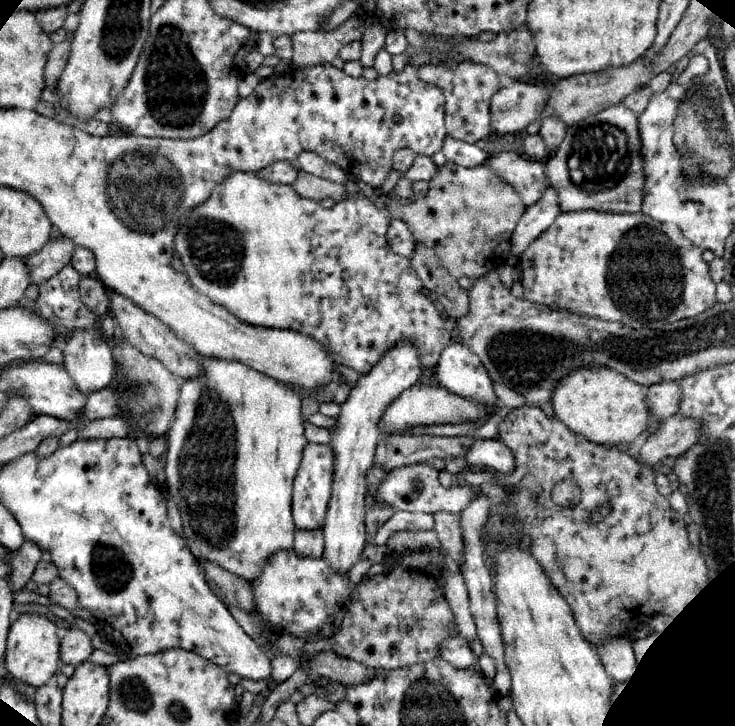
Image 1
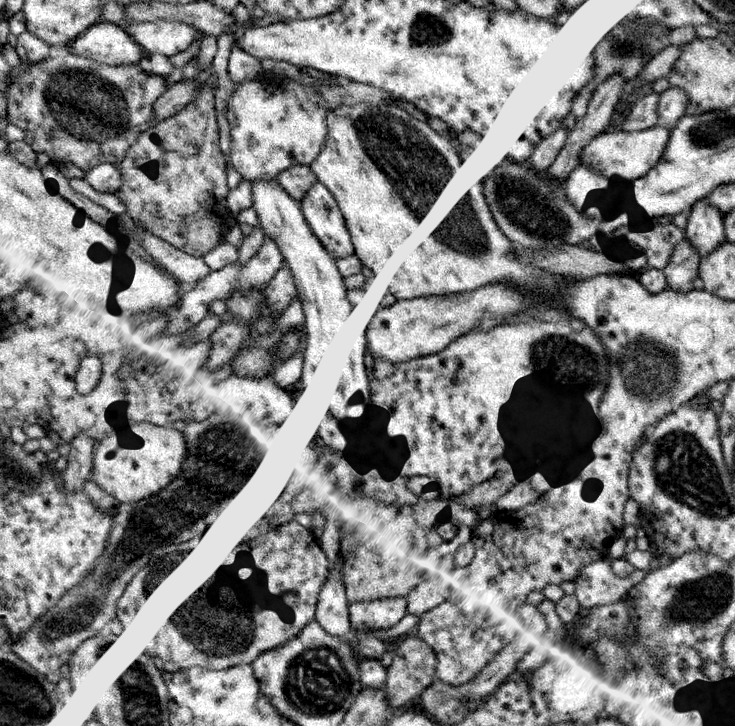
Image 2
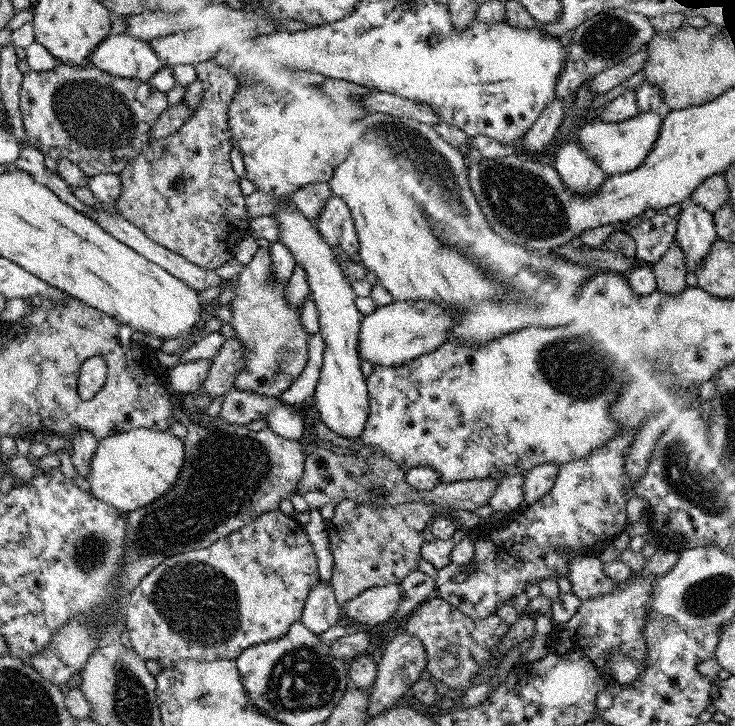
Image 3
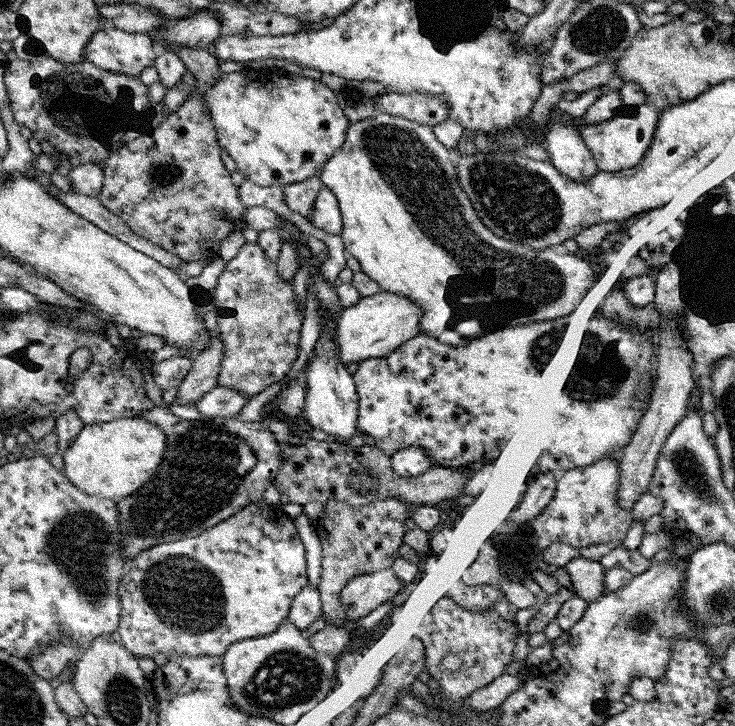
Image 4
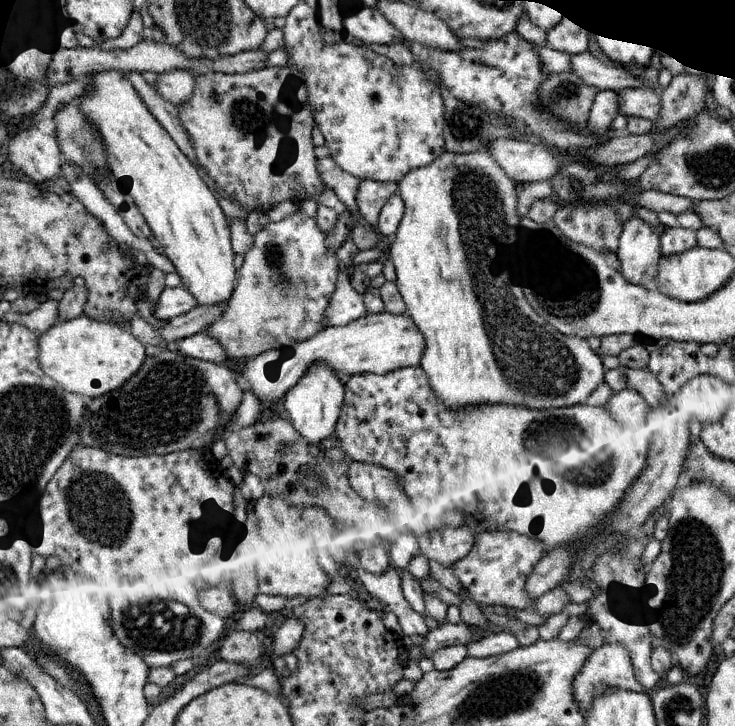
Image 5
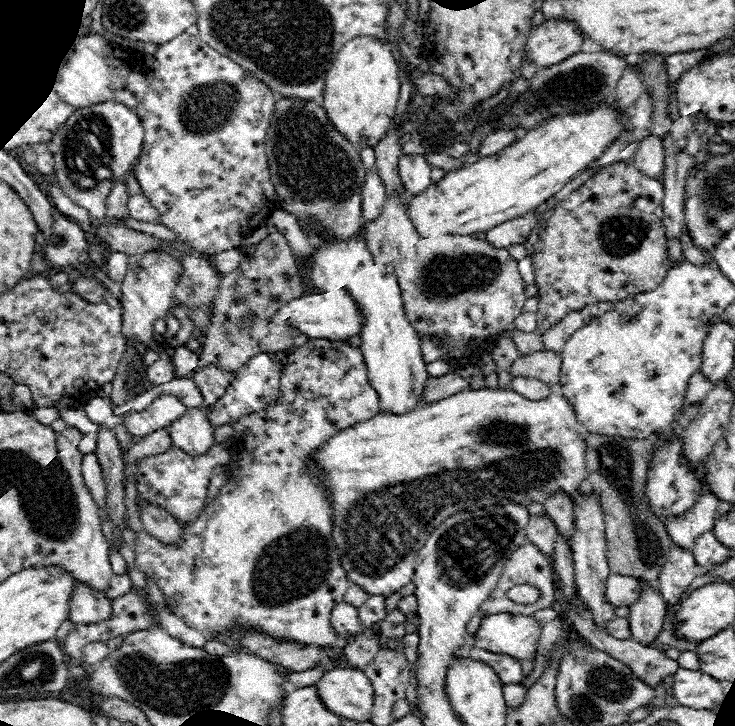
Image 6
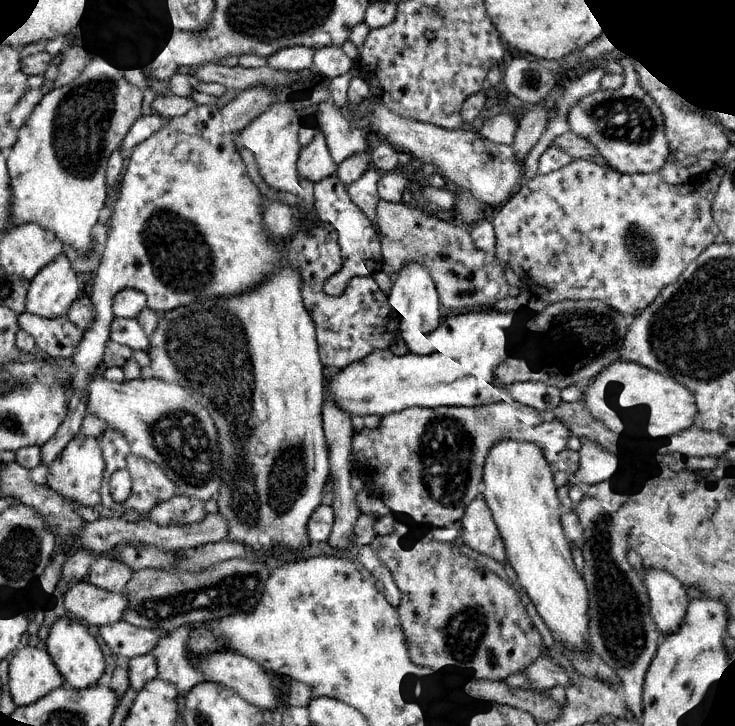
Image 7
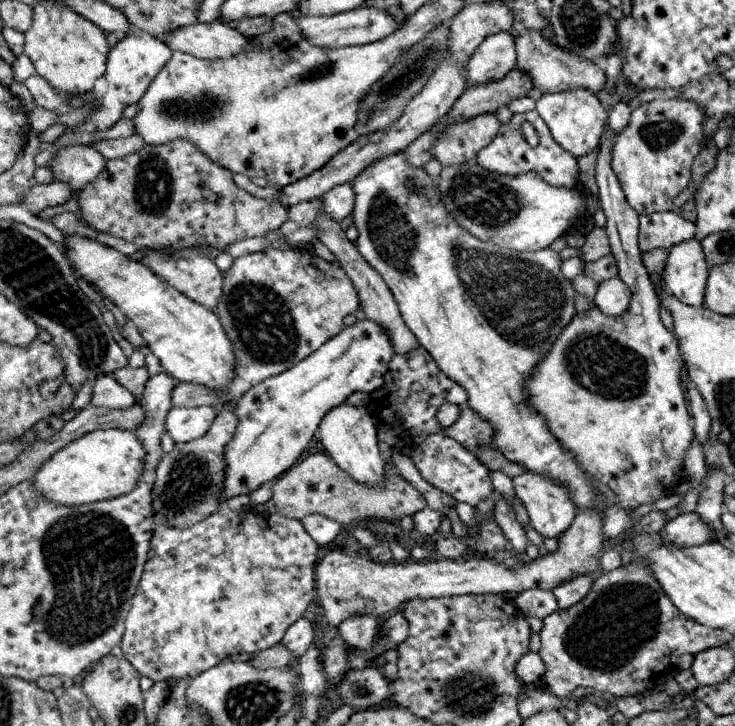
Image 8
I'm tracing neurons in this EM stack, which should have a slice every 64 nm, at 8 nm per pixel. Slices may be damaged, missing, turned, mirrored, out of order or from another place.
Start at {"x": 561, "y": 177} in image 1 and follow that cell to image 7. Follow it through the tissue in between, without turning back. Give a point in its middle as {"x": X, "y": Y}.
{"x": 624, "y": 125}

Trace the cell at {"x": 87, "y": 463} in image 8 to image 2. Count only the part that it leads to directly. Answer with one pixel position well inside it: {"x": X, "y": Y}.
{"x": 141, "y": 460}

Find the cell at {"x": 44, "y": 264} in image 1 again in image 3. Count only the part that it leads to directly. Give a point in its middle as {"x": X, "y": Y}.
{"x": 670, "y": 271}

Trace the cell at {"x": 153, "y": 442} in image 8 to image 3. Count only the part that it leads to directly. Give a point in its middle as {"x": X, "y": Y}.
{"x": 187, "y": 379}

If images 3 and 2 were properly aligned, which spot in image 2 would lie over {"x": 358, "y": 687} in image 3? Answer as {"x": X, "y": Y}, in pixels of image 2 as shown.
{"x": 367, "y": 693}

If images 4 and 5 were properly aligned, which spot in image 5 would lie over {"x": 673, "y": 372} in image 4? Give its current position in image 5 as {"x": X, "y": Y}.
{"x": 648, "y": 488}

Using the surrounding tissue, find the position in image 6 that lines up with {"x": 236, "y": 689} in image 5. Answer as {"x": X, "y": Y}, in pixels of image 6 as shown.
{"x": 28, "y": 239}

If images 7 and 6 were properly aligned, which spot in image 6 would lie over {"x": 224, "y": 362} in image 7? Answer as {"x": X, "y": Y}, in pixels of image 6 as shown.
{"x": 390, "y": 509}

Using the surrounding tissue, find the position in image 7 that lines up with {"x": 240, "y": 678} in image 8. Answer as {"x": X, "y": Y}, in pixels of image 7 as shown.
{"x": 630, "y": 149}

